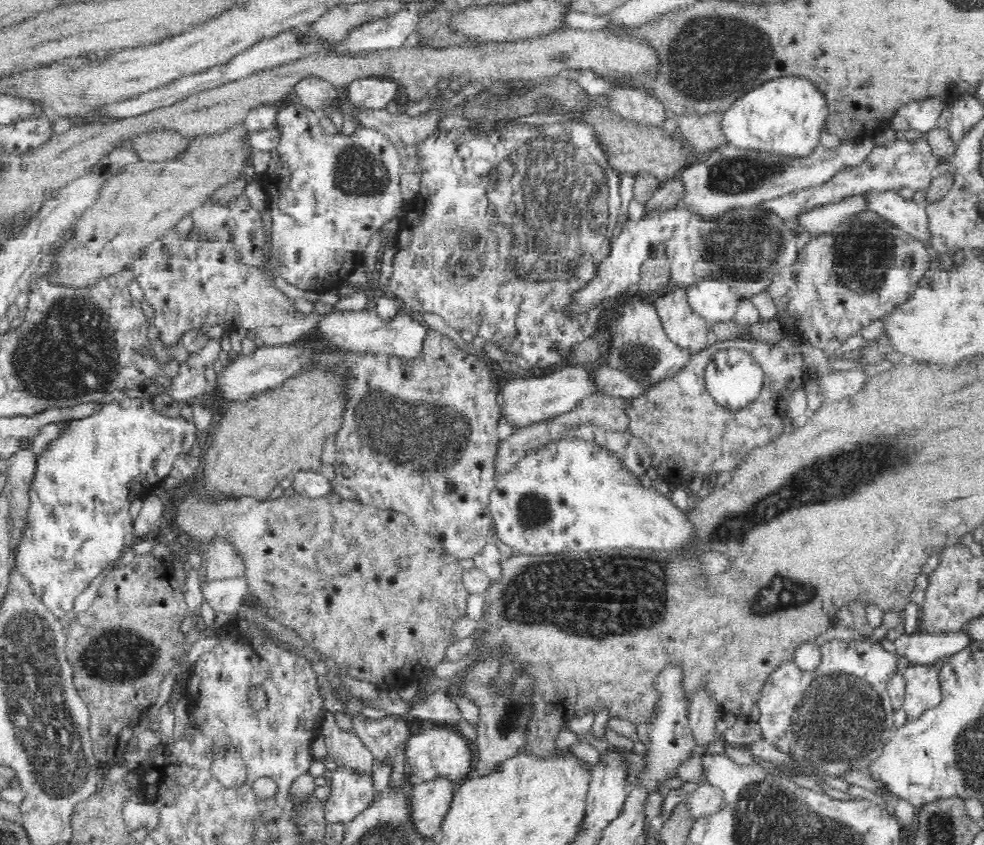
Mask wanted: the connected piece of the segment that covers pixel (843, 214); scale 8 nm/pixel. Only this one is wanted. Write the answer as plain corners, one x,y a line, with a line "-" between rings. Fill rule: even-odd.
863,195
854,196
854,198
842,200
838,204
828,204
828,206
810,210
794,220
792,225
796,224
798,231
802,231
805,240
808,241
814,236
832,232
841,221
848,219
850,215
856,214
858,211
864,210
866,208

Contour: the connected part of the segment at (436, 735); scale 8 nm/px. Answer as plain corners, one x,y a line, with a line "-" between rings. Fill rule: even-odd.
434,725
426,731
410,736
404,748
406,755
406,767
408,774
415,777
417,781
428,782
446,776
454,782
471,775
470,760
472,760
471,742
466,737
460,736
454,728

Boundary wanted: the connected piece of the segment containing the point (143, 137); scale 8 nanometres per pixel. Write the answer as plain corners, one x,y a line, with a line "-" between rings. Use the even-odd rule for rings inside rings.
164,129
140,134
131,142
132,149
140,155
141,160
153,162
174,159
188,152
191,139
170,129

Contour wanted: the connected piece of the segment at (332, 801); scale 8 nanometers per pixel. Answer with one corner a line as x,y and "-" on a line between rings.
339,766
330,779
331,794
325,802
325,819
328,824
341,823
346,826
348,821
356,818
376,798
373,776
367,776
359,770
348,766

